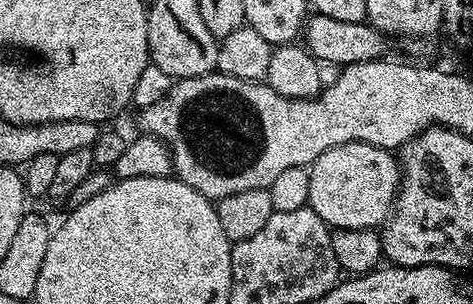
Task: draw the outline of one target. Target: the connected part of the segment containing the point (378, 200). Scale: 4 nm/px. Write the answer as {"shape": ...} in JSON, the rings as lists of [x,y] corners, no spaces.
{"shape":[[[370,143],[327,149],[309,167],[309,206],[333,229],[377,229],[389,218],[401,185],[401,169],[392,150]]]}

